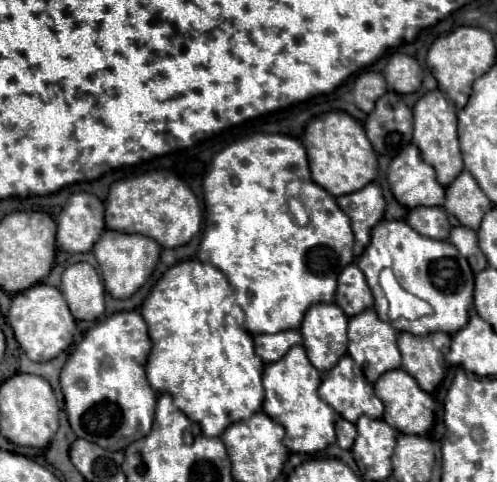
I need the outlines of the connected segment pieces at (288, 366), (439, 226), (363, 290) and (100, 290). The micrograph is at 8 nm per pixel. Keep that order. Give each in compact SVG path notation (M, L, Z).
M302 345L292 347L280 361L266 365L262 383L266 389L264 413L284 427L286 431L284 445L292 453L324 451L330 443L336 441L334 409L320 399L318 395L318 387L322 383L320 371L310 363Z
M416 207L410 209L406 223L416 229L420 235L444 241L450 235L448 215L442 207Z
M350 263L338 277L336 305L340 305L340 309L348 317L354 317L356 313L362 313L364 309L370 309L372 303L374 299L364 279L364 273L360 271L356 263Z
M90 263L70 265L62 273L60 291L74 319L94 321L104 313L104 285Z

